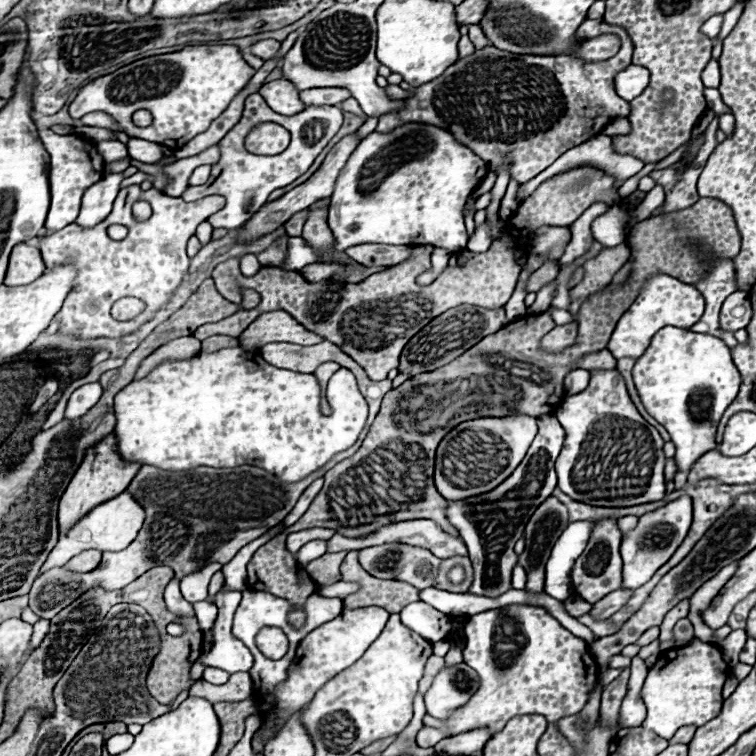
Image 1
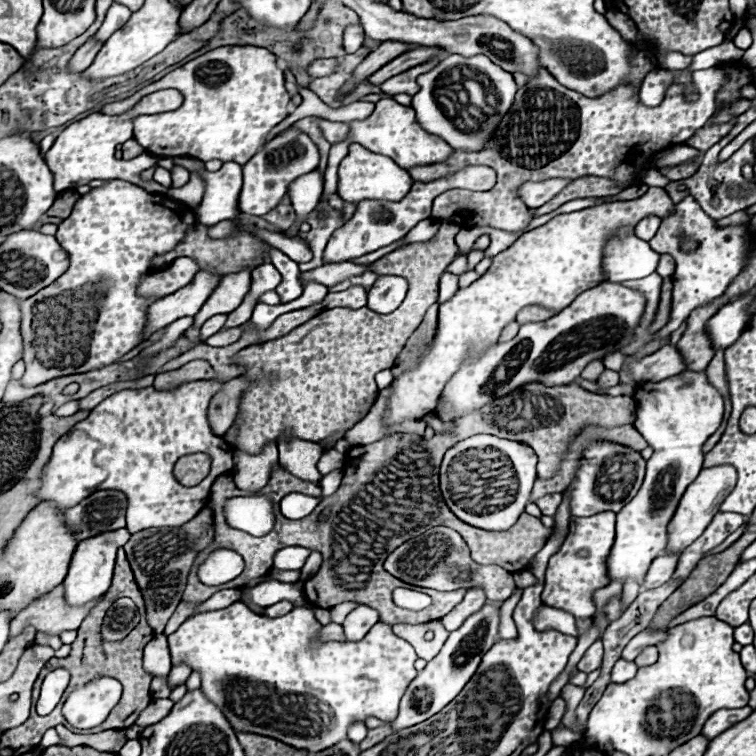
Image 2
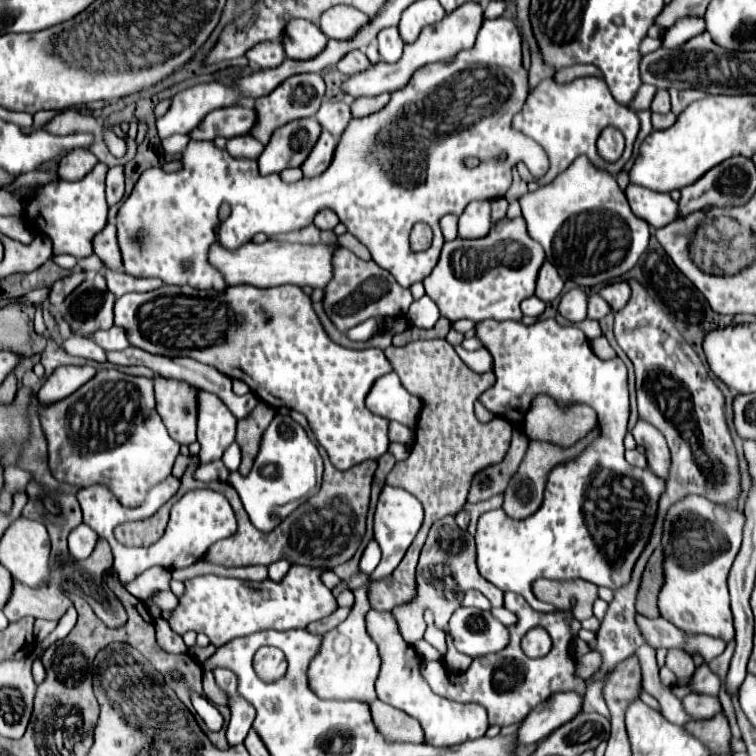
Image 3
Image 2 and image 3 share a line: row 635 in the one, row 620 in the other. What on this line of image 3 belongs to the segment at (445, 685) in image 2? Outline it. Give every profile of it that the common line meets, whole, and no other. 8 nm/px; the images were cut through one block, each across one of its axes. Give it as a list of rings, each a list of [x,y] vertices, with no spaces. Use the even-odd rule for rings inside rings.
[[[458,608],[450,618],[450,634],[456,648],[472,658],[500,652],[508,646],[508,628],[502,626],[488,610]]]

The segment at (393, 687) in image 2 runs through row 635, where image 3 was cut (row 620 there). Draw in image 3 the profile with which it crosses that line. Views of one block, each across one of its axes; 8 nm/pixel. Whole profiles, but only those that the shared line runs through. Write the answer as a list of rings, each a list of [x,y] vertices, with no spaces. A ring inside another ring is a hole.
[[[292,564],[282,582],[246,582],[222,576],[198,576],[186,580],[186,592],[180,598],[178,608],[172,612],[170,628],[180,636],[190,630],[198,634],[202,632],[214,646],[224,646],[234,638],[264,630],[284,632],[292,628],[306,628],[310,622],[322,620],[336,610],[332,592],[320,582],[322,572],[324,570]],[[370,610],[366,624],[368,624],[368,634],[378,644],[378,650],[382,656],[380,678],[376,680],[376,692],[378,692],[378,698],[382,702],[386,702],[386,704],[410,714],[412,718],[416,718],[422,724],[422,730],[426,734],[426,742],[436,746],[436,748],[456,746],[456,744],[462,744],[466,740],[482,738],[486,734],[490,724],[488,724],[488,714],[486,714],[484,706],[458,704],[458,702],[446,700],[442,696],[436,696],[430,690],[430,686],[424,682],[424,678],[420,678],[418,664],[414,658],[416,652],[396,632],[396,622],[394,622],[390,612]]]

